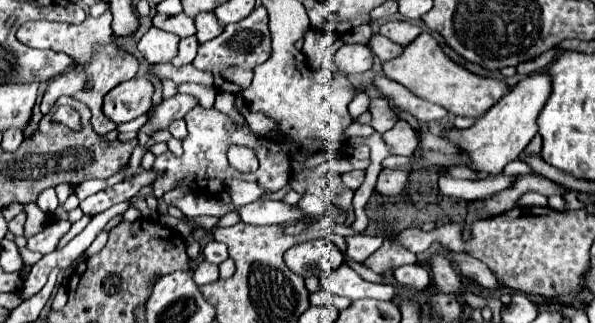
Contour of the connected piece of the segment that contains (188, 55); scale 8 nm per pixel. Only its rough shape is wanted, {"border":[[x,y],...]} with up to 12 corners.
{"border":[[196,35],[180,39],[176,67],[192,63],[198,43]]}

